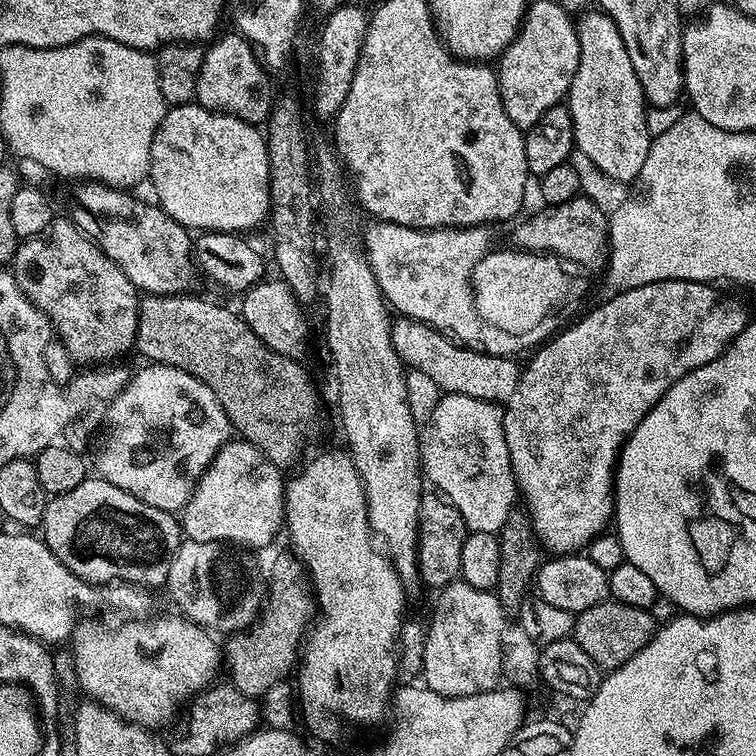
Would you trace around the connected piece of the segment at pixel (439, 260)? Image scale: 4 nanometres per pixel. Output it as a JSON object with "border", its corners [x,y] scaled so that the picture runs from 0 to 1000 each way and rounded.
{"border":[[[497,291],[492,294],[492,298],[483,304],[481,312],[479,307],[479,321],[481,325],[481,333],[487,339],[489,352],[495,357],[495,368],[500,373],[500,378],[505,384],[508,396],[513,398],[515,403],[520,409],[524,407],[530,414],[530,419],[541,423],[556,423],[560,429],[566,429],[571,434],[578,434],[589,442],[597,442],[599,448],[607,451],[607,454],[615,458],[634,458],[636,462],[643,458],[648,458],[653,454],[653,446],[651,439],[639,429],[636,422],[630,423],[631,414],[620,403],[620,385],[616,384],[616,370],[624,365],[627,357],[627,347],[632,341],[638,341],[643,336],[643,304],[639,299],[631,299],[628,302],[538,302],[530,296],[517,296],[509,291]]]}

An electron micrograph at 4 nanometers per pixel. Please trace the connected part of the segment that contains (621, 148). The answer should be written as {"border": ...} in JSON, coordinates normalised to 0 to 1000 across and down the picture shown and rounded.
{"border":[[[774,15],[762,32],[762,44],[767,62],[765,93],[749,128],[762,184],[761,200],[769,201],[796,231],[835,245],[844,238],[864,187],[852,149],[849,108],[839,93],[839,82],[833,82],[833,71],[828,71],[828,56],[823,56],[817,34],[799,16]]]}

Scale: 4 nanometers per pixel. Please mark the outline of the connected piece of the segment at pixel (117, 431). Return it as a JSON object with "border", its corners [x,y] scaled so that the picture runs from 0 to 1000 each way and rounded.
{"border":[[[200,479],[189,484],[173,493],[169,508],[142,536],[143,561],[148,567],[127,614],[124,608],[124,619],[132,623],[128,624],[131,634],[177,653],[193,669],[233,680],[251,664],[261,635],[279,616],[280,607],[308,581],[310,567],[278,511],[230,484]]]}

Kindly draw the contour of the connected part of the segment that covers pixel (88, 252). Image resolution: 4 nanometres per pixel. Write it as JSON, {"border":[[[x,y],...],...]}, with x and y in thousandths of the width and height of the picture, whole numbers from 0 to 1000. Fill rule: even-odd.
{"border":[[[70,288],[66,299],[61,299],[61,304],[56,304],[56,310],[45,310],[40,315],[26,317],[21,325],[21,335],[13,345],[15,358],[21,366],[24,378],[29,386],[34,389],[34,394],[40,394],[48,407],[52,407],[53,411],[62,415],[73,443],[87,458],[87,463],[94,468],[97,478],[122,476],[116,479],[138,479],[144,475],[142,471],[151,471],[146,474],[156,474],[159,472],[156,470],[167,464],[168,460],[173,462],[180,452],[180,431],[183,429],[183,410],[185,409],[187,398],[187,393],[183,390],[183,382],[175,377],[172,368],[167,368],[164,358],[161,358],[112,307],[107,307],[106,303],[95,295],[94,290],[83,290],[85,291]]]}

